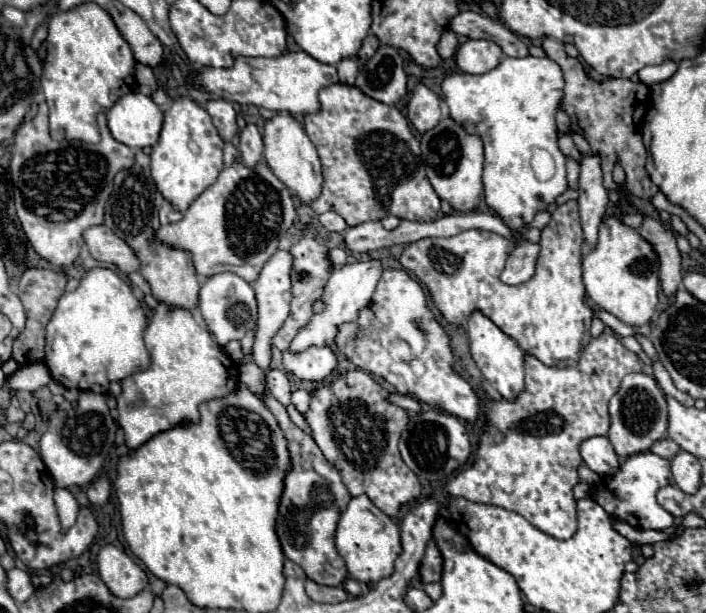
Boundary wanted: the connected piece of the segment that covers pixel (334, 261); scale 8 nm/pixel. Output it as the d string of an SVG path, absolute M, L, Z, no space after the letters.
M335 247L329 251L329 261L333 265L333 269L341 269L347 261L347 251L343 247Z

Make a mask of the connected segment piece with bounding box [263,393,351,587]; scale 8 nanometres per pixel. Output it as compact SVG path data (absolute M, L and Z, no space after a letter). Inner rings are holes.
M265 393L263 401L271 409L271 413L277 417L277 421L289 441L289 451L293 455L293 469L285 477L285 491L281 497L279 517L277 517L277 535L279 535L283 553L287 559L297 563L305 571L307 579L311 579L319 585L341 587L343 581L347 579L347 569L335 549L335 529L337 529L337 521L339 521L341 513L345 511L351 495L345 489L345 485L339 477L339 471L333 469L323 459L315 441L309 435L305 435L303 431L295 429L285 407L277 399L273 399L269 393Z

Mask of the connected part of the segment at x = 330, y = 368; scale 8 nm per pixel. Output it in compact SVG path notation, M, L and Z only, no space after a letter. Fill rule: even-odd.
M307 349L299 355L285 351L283 365L301 381L321 383L337 369L337 355L331 349Z

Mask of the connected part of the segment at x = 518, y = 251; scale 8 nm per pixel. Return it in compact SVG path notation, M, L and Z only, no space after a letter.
M515 239L515 249L509 253L505 269L499 279L507 285L521 285L529 281L535 273L535 263L539 255L539 245L529 243L525 239Z

